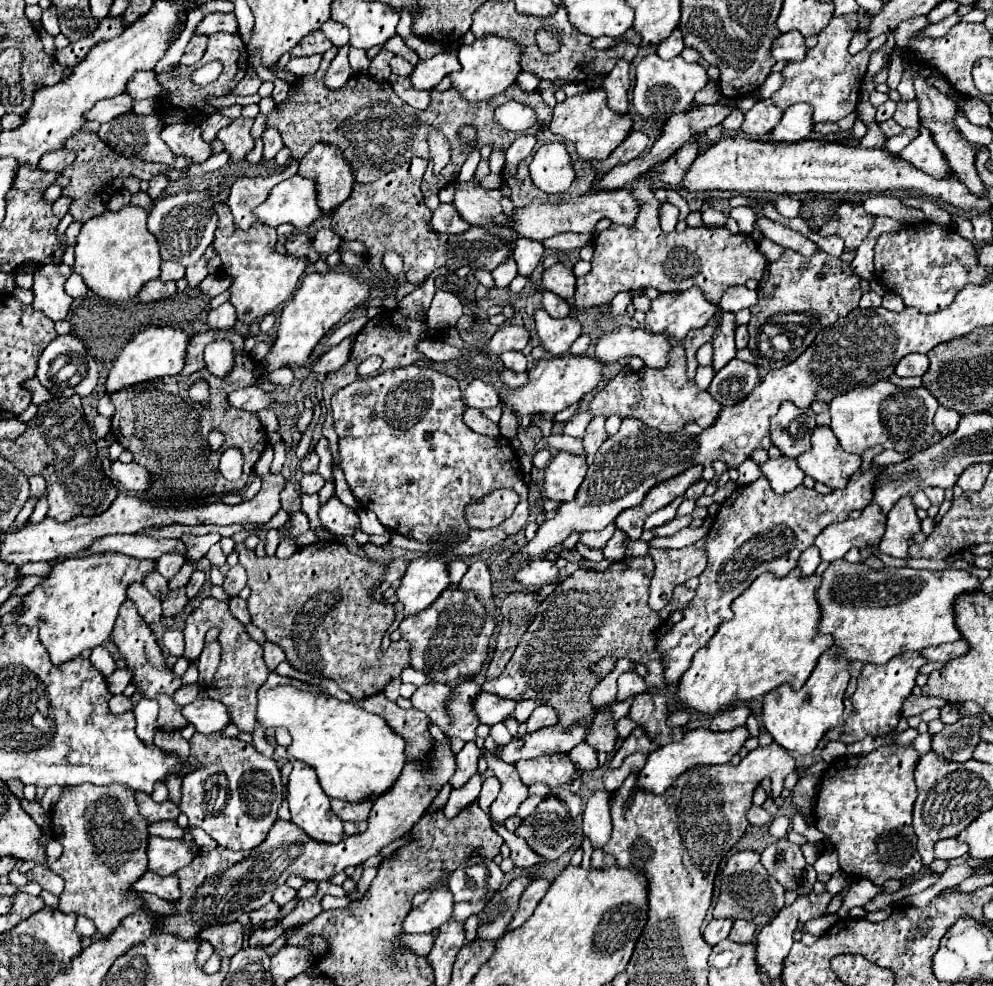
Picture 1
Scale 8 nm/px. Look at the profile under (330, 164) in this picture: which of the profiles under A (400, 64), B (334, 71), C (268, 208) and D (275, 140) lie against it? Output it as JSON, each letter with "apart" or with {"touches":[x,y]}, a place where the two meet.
{"A":"apart","B":"apart","C":{"touches":[314,189]},"D":"apart"}

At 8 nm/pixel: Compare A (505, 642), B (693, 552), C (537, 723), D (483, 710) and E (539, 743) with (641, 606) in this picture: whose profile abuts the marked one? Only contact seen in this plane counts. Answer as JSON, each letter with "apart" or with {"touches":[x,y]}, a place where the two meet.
{"A":{"touches":[516,646]},"B":{"touches":[649,585]},"C":{"touches":[553,710]},"D":{"touches":[498,695]},"E":{"touches":[577,722]}}

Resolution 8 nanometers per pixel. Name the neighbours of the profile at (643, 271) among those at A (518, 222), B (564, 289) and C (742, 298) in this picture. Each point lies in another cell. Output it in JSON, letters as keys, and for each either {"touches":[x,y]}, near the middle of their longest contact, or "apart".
{"A":{"touches":[637,215]},"B":{"touches":[575,290]},"C":{"touches":[726,290]}}

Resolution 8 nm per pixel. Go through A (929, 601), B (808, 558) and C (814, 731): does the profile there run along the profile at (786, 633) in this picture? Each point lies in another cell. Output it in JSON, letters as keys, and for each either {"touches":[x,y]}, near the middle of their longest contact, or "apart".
{"A":{"touches":[820,615]},"B":{"touches":[802,574]},"C":{"touches":[805,681]}}

